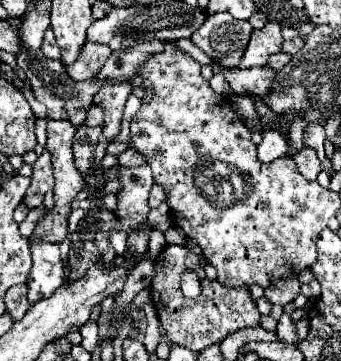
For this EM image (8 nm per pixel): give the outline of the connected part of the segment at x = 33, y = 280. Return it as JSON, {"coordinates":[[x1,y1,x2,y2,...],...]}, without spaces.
{"coordinates":[[31,240,33,268,27,280,27,300,31,304,51,296,63,282,63,260,59,256,59,244,47,244,43,240]]}

